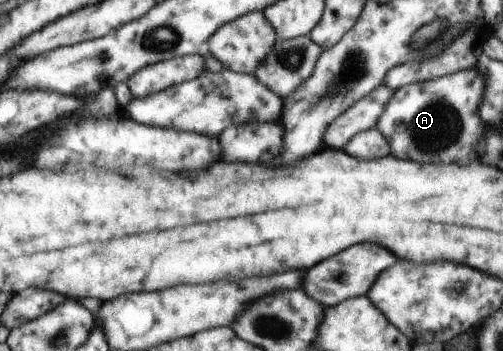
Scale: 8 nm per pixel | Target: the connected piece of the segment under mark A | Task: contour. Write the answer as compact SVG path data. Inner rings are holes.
M464 69L393 91L374 128L388 140L390 154L414 162L468 164L476 158L472 144L484 140L486 123L478 114L486 78L476 69Z

